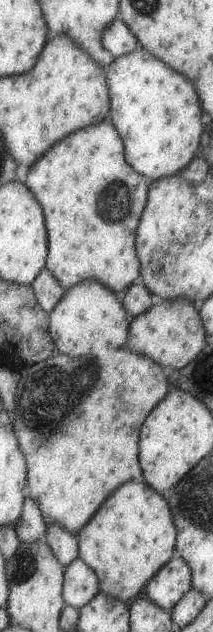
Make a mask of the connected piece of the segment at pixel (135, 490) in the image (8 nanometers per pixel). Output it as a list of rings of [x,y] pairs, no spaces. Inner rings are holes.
[[[144,480],[116,488],[76,536],[77,557],[94,571],[99,592],[125,603],[139,596],[150,577],[170,560],[175,548],[175,526],[167,500]]]

